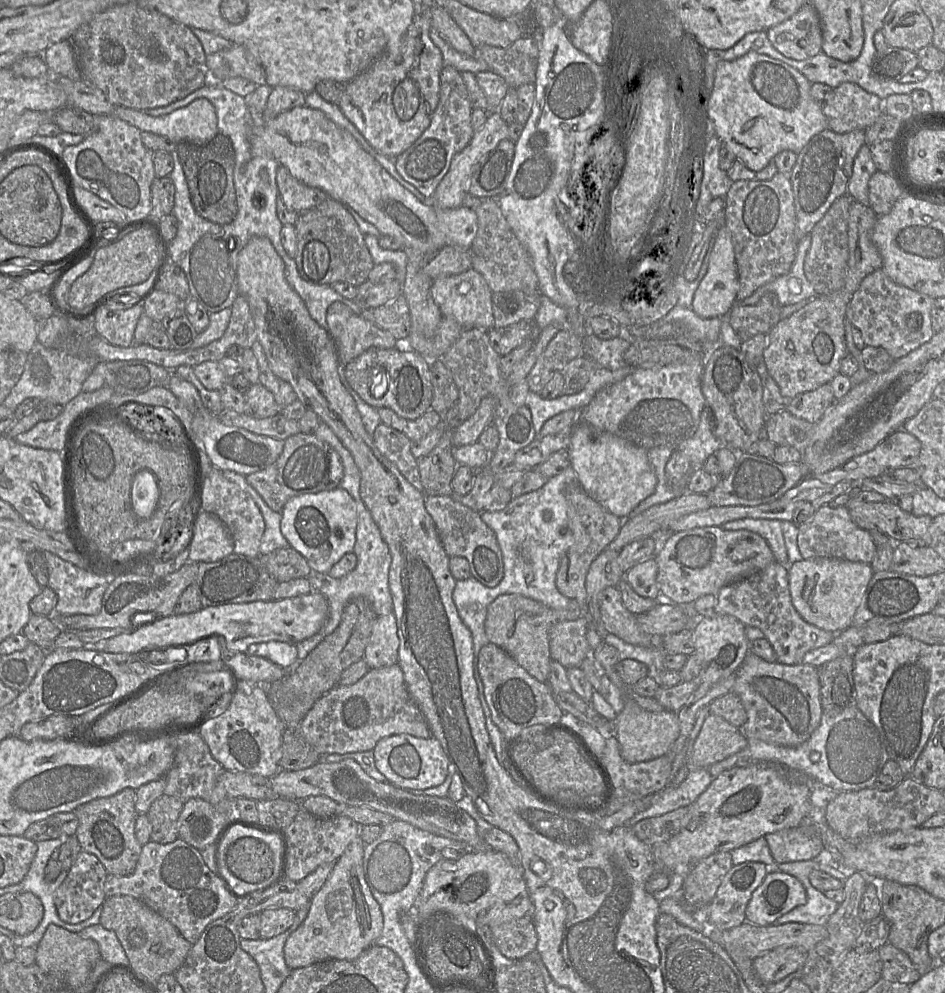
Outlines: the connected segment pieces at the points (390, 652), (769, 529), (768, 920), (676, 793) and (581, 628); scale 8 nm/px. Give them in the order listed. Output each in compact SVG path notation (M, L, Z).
M393 612L375 621L363 660L370 669L398 664L399 637Z
M743 518L729 521L721 527L725 530L748 530L759 534L767 541L776 561L784 566L790 565L781 520Z
M771 869L752 893L745 910L746 921L758 926L770 926L806 901L805 888L797 878Z
M695 769L676 788L668 785L652 797L651 805L630 819L626 826L634 825L646 818L658 817L678 808L690 806L714 780L707 769Z
M581 615L570 621L558 622L551 627L548 633L549 650L552 660L558 661L566 669L580 667L586 657L592 655L587 638L587 621Z

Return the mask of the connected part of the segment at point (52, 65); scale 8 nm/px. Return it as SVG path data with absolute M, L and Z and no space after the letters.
M70 41L53 44L43 52L42 58L48 67L57 74L71 80L82 79L75 50Z

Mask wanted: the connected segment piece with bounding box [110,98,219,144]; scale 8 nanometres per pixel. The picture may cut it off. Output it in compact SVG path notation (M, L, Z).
M204 98L197 99L186 107L162 116L150 116L144 111L125 107L115 107L114 112L110 115L137 127L141 132L146 131L164 136L176 143L207 144L219 133L217 127L218 119L214 106L209 100Z

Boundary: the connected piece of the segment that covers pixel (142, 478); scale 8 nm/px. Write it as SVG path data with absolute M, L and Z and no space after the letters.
M142 469L134 475L130 497L135 514L149 517L158 500L156 477L150 470Z

